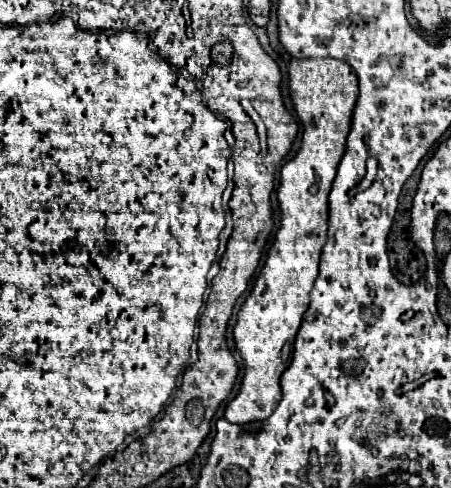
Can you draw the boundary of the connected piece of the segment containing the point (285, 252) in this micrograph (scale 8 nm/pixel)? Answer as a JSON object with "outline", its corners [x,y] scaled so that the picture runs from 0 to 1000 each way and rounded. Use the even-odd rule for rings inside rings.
{"outline":[[[647,121],[639,154],[643,195],[661,244],[674,256],[674,277],[656,322],[621,350],[621,469],[554,605],[528,637],[528,662],[519,670],[523,715],[545,752],[532,805],[506,826],[497,855],[528,871],[590,863],[625,818],[621,768],[647,740],[652,691],[665,674],[670,645],[687,621],[692,584],[705,568],[710,518],[727,469],[727,395],[767,305],[780,227],[794,203],[794,158],[772,129],[749,121]],[[692,379],[705,383],[696,400],[687,400]]]}

